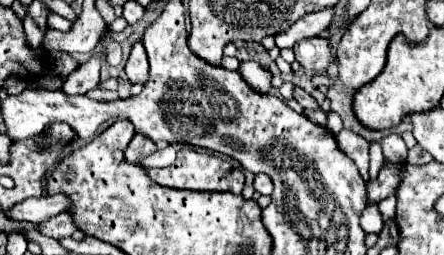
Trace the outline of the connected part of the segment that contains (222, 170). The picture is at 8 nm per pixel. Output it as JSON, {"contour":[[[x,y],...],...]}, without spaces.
{"contour":[[[180,149],[176,161],[166,167],[166,169],[150,169],[148,171],[150,179],[166,185],[166,187],[174,187],[174,189],[192,189],[192,191],[230,191],[240,195],[244,189],[244,175],[240,169],[234,169],[232,165],[228,165],[228,161],[216,157],[213,153],[206,151],[196,151],[194,149]]]}

